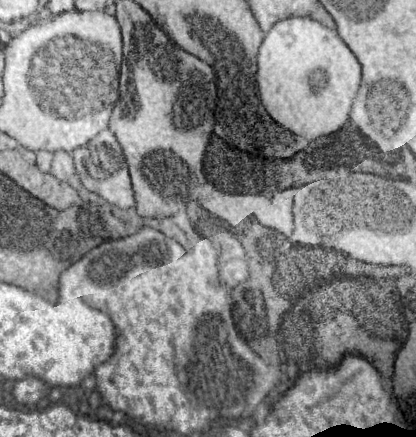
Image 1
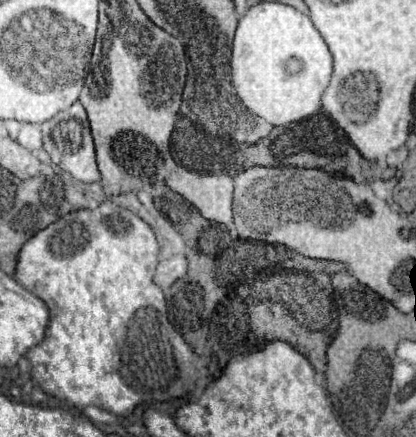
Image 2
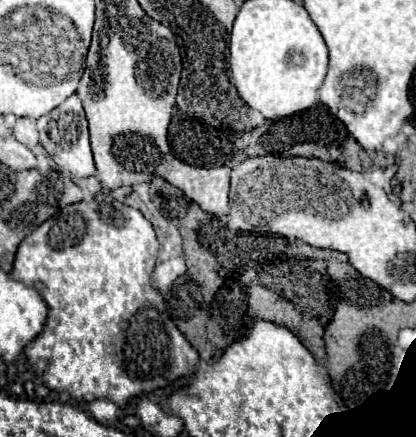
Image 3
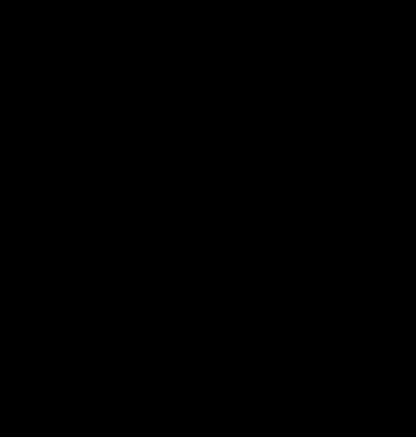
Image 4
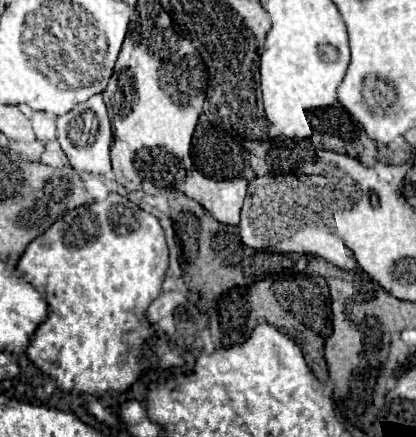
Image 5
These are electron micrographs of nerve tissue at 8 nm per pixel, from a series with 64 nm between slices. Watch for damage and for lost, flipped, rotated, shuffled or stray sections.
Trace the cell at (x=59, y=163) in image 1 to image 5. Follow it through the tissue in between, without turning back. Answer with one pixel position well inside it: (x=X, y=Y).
(x=44, y=126)

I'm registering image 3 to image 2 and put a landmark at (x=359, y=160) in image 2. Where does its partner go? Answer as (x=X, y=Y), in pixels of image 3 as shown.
(x=358, y=154)

